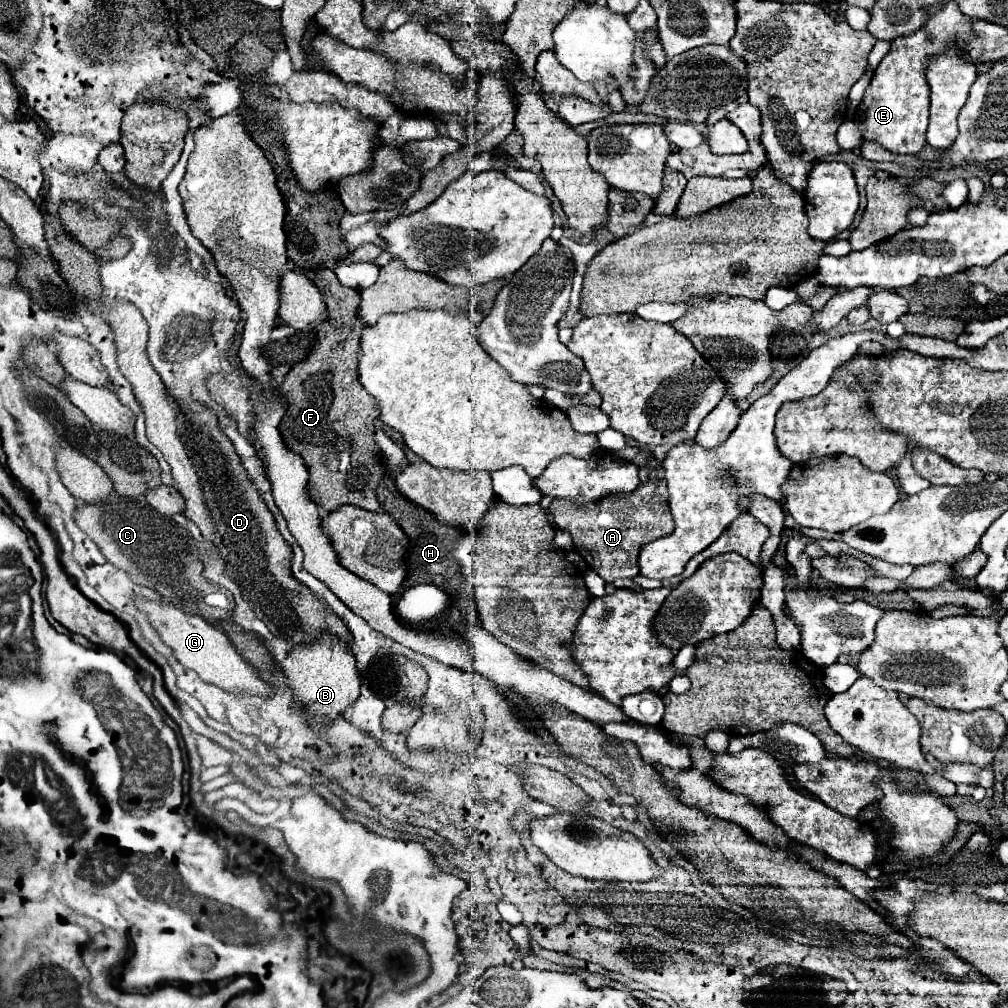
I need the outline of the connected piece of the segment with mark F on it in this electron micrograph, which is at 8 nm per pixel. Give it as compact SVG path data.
M326 266L308 270L306 276L320 288L328 314L336 322L314 326L316 344L308 356L294 364L286 374L276 396L286 400L286 414L280 422L284 444L302 456L308 464L308 490L314 502L330 512L344 504L354 504L370 512L380 510L376 486L384 476L380 448L374 440L374 420L378 406L358 382L360 332L364 324L358 320L358 290L346 288Z

